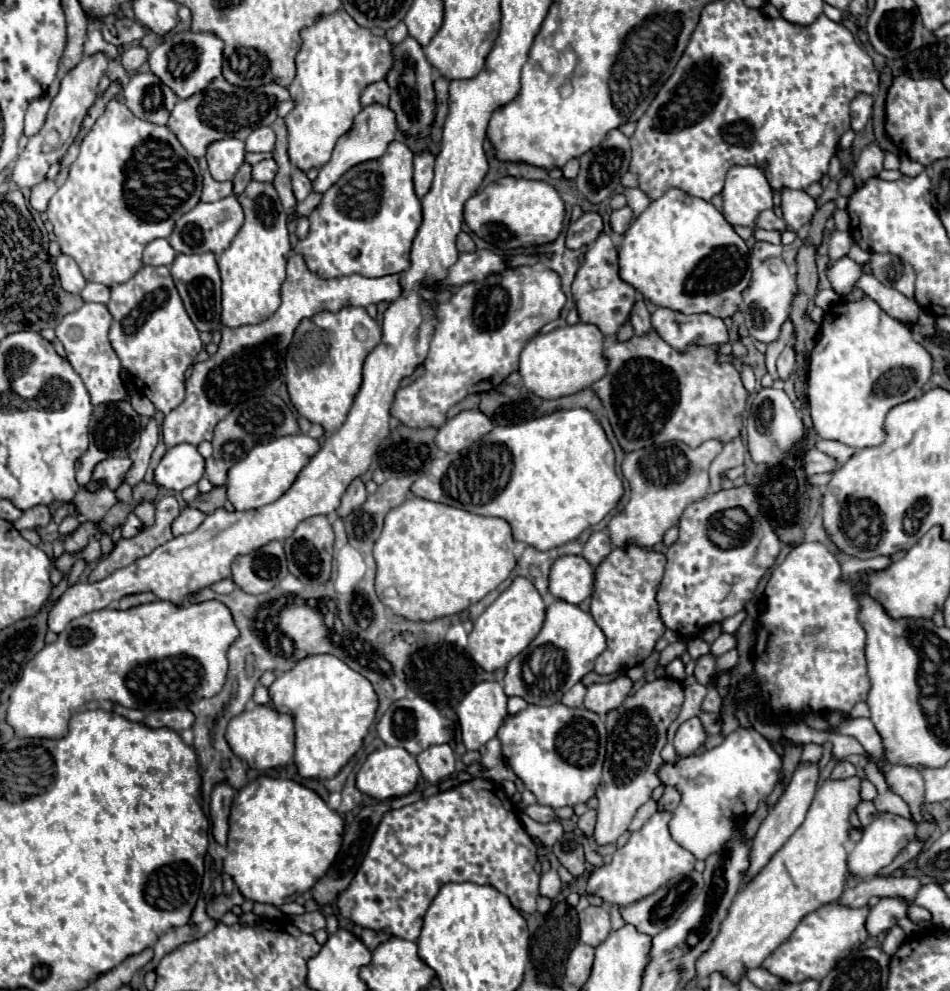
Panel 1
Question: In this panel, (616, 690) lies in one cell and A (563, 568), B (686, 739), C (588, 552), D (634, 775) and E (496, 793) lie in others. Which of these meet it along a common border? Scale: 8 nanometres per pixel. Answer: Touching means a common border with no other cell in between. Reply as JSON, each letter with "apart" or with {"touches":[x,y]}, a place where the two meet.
{"A":"apart","B":"apart","C":"apart","D":{"touches":[618,706]},"E":"apart"}

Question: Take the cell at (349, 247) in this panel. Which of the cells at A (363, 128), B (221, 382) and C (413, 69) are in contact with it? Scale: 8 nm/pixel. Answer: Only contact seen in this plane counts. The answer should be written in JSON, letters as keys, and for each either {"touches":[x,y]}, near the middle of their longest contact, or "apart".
{"A":{"touches":[358,164]},"B":{"touches":[339,276]},"C":{"touches":[408,145]}}

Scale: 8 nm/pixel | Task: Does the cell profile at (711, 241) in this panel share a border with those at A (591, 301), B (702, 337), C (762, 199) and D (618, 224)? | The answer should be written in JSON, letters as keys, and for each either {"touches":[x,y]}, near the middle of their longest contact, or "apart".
{"A":{"touches":[618,271]},"B":{"touches":[688,314]},"C":{"touches":[725,218]},"D":{"touches":[627,227]}}

